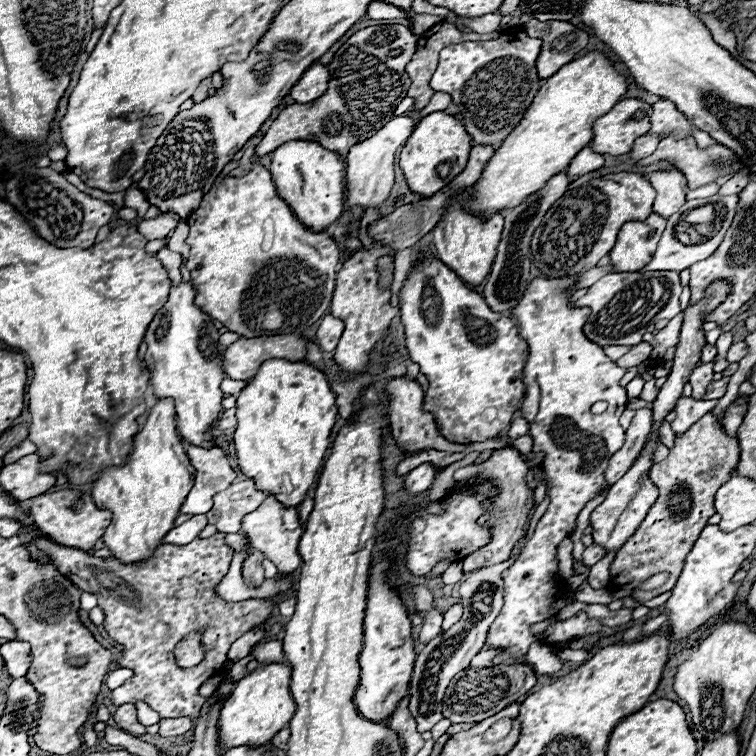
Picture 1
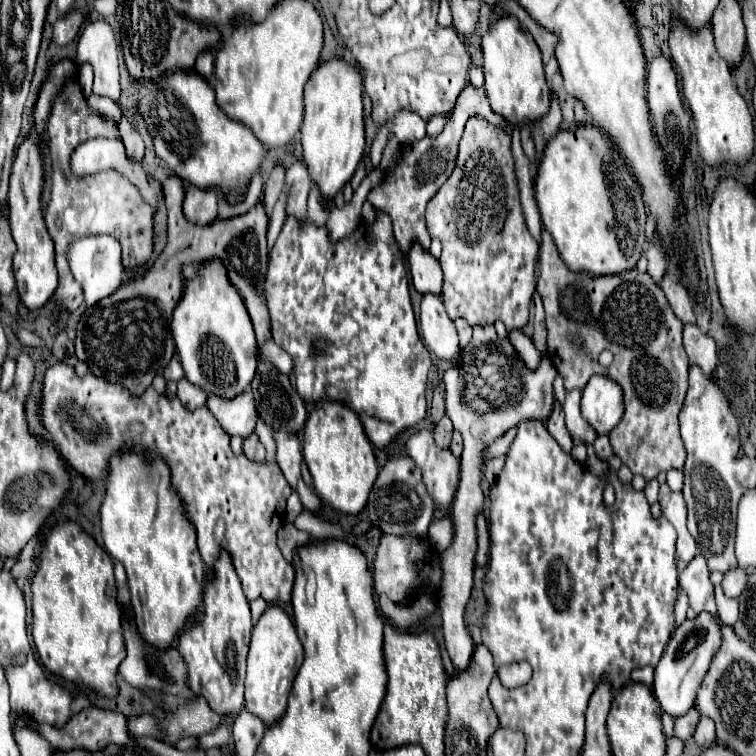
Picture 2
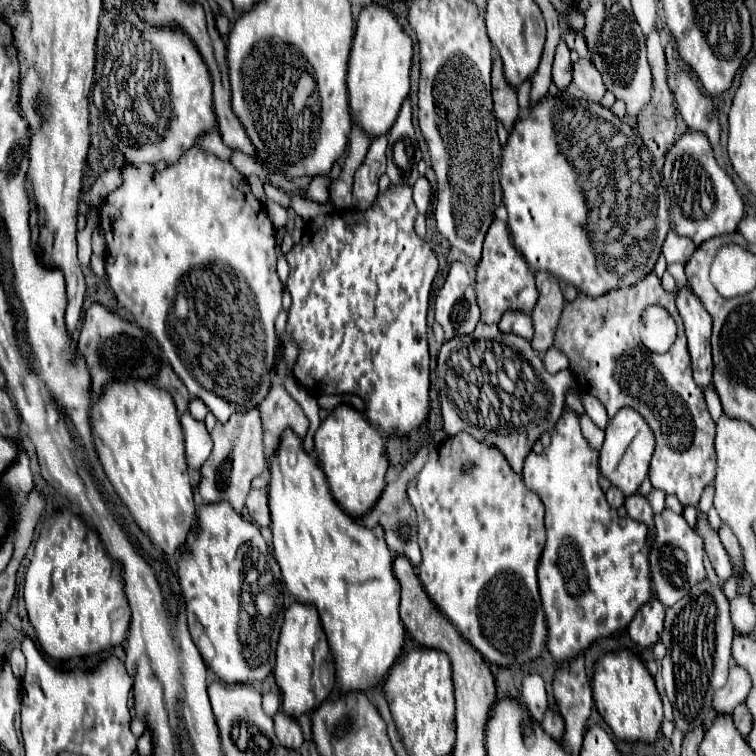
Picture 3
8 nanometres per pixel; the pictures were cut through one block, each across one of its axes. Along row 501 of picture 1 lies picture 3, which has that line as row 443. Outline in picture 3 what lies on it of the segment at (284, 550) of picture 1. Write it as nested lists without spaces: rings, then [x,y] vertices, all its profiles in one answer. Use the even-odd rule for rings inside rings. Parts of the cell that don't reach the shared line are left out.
[[[272,384],[264,402],[258,408],[264,416],[264,454],[270,458],[278,446],[278,438],[286,428],[292,428],[300,438],[306,436],[310,420],[304,416],[302,406],[284,390],[282,384]]]

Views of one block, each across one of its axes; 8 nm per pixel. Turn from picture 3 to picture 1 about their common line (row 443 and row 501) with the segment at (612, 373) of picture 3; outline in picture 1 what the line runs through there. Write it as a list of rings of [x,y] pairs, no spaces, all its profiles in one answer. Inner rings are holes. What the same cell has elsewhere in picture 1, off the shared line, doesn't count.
[[[714,412],[704,414],[684,434],[676,436],[668,458],[654,464],[648,472],[650,480],[660,490],[660,496],[650,508],[646,520],[638,526],[636,534],[616,552],[616,558],[610,566],[610,584],[608,584],[610,590],[620,590],[624,586],[636,590],[640,582],[648,580],[658,572],[670,574],[668,582],[660,588],[660,592],[634,592],[634,598],[640,604],[644,604],[646,600],[674,588],[682,572],[686,554],[692,550],[702,528],[708,524],[708,518],[716,512],[714,494],[724,482],[728,482],[734,468],[738,466],[738,458],[740,458],[738,440],[726,434]]]

